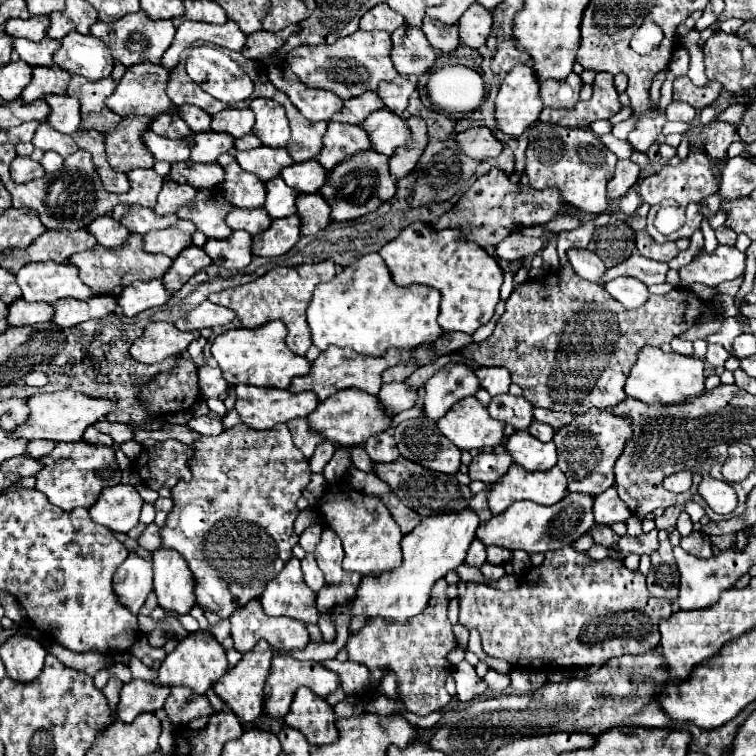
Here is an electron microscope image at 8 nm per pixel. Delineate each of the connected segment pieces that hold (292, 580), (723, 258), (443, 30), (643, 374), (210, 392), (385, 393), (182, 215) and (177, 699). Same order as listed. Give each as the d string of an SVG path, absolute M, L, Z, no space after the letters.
M291 557L281 573L267 583L261 605L267 615L295 617L303 623L317 623L319 611L315 607L315 593L305 585L299 559Z
M719 245L713 255L701 251L689 265L679 269L679 287L687 289L693 283L715 287L723 281L731 281L745 275L745 253L737 247Z
M425 17L421 29L433 49L451 53L459 45L459 27L457 25L443 25L443 23L433 21L431 17Z
M643 347L625 383L625 393L643 403L679 403L705 391L703 361L693 355L663 353L659 347Z
M207 364L198 369L200 393L205 398L219 397L228 389L221 369L217 365Z
M387 383L381 387L377 399L379 399L383 411L387 413L387 417L393 417L393 415L413 407L413 403L417 401L417 393L409 391L409 387L405 383Z
M203 189L195 197L193 209L179 209L179 219L189 219L197 225L197 231L205 233L207 237L227 239L231 235L229 225L225 223L227 213L233 209L229 201L219 197L217 189Z
M183 687L171 689L171 695L167 697L163 709L167 711L167 717L175 727L183 727L197 717L215 715L215 709L211 707L211 703L205 695L199 697L199 695L191 693L191 689L183 689Z

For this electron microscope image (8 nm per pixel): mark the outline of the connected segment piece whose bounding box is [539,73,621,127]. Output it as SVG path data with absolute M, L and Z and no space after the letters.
M597 73L593 83L593 97L589 101L577 101L573 109L549 109L541 111L541 121L551 121L563 127L587 127L597 119L609 119L621 109L619 93L613 85L613 75Z

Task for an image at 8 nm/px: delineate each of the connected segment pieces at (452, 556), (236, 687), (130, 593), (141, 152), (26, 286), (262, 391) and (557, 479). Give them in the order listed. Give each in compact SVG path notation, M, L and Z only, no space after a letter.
M465 509L463 513L435 515L435 517L423 519L421 525L417 525L401 541L401 549L403 549L401 567L395 571L379 573L379 575L375 573L365 575L361 579L355 599L335 605L331 611L331 617L333 619L339 615L367 617L367 619L381 617L391 623L407 623L411 617L421 615L429 603L435 581L445 577L447 571L457 569L465 561L467 549L471 545L471 539L475 537L477 527L479 527L479 517L471 509Z
M259 641L255 645L255 649L251 649L249 653L243 655L243 659L231 667L215 685L213 685L213 691L231 707L231 711L241 717L243 721L251 723L255 719L259 719L263 715L263 703L265 703L265 693L263 693L263 687L265 687L265 681L267 681L267 675L271 673L271 659L273 659L273 649L267 641Z
M129 553L129 557L119 565L119 569L113 575L113 591L119 603L137 615L151 589L153 565L137 553Z
M125 117L115 133L107 133L107 161L115 171L129 173L133 169L153 167L151 163L155 163L155 159L141 143L141 133L149 129L151 121L151 117Z
M41 261L25 265L17 273L17 283L25 301L45 301L53 305L63 297L73 297L79 301L95 297L91 287L81 281L79 269L75 269L71 263Z
M237 385L235 391L237 391L235 409L241 415L241 421L253 429L271 429L277 423L287 423L295 417L307 417L307 413L311 413L319 403L313 391L291 393L275 387L253 387L253 385Z
M511 465L509 471L493 483L487 503L493 515L503 513L511 503L529 499L539 505L555 505L567 493L567 479L559 467L539 473L527 473L521 465Z

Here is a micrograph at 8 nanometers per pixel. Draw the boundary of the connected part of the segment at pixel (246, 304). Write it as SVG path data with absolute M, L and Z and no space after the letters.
M323 261L323 263L315 263L315 265L299 265L299 267L273 267L269 273L265 273L263 277L259 277L247 285L209 295L209 301L223 305L227 309L233 309L237 313L239 321L243 323L243 327L247 327L247 329L255 329L273 319L281 319L289 331L287 339L285 339L289 349L297 355L305 355L307 349L313 345L311 331L309 331L307 319L305 319L305 311L313 297L313 289L319 283L331 281L333 277L335 277L333 261Z

